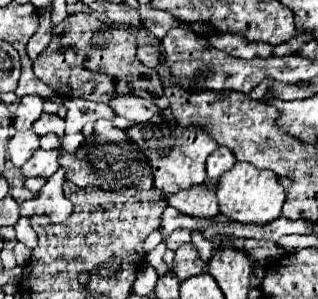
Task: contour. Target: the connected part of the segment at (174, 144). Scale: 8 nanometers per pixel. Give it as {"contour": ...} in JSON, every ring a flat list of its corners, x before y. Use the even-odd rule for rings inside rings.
{"contour":[[175,119,151,121,147,125,133,125,125,129,127,137,139,145,143,155,147,157,153,171,153,185,161,193,177,193,181,189,189,189,207,179,205,159,219,147,217,141,199,125,179,125]]}

